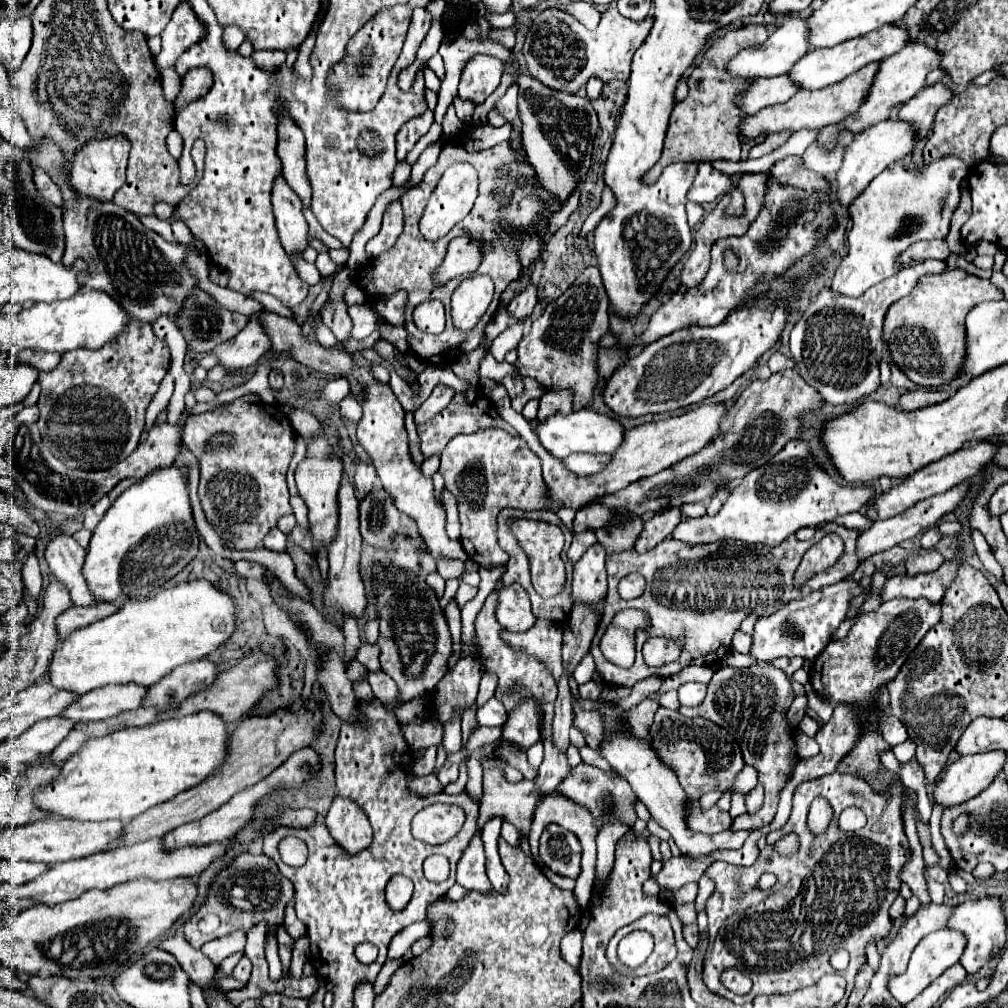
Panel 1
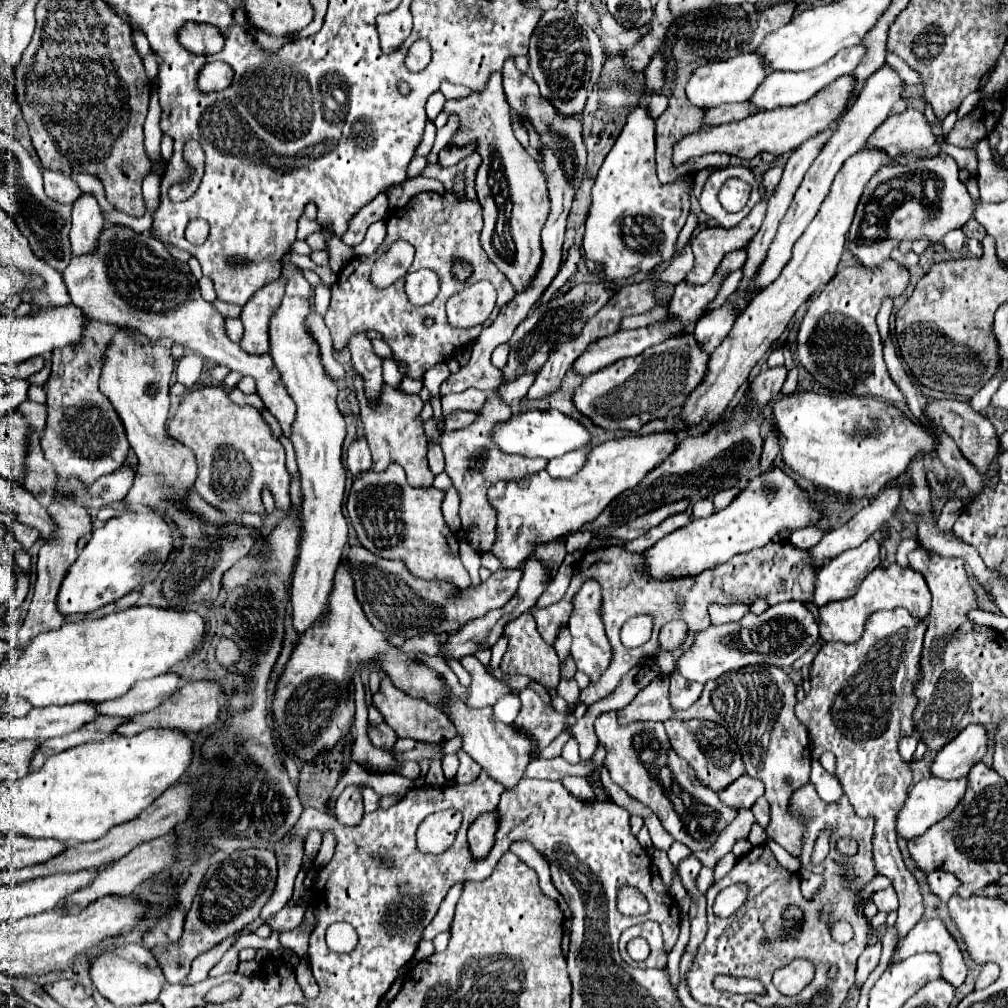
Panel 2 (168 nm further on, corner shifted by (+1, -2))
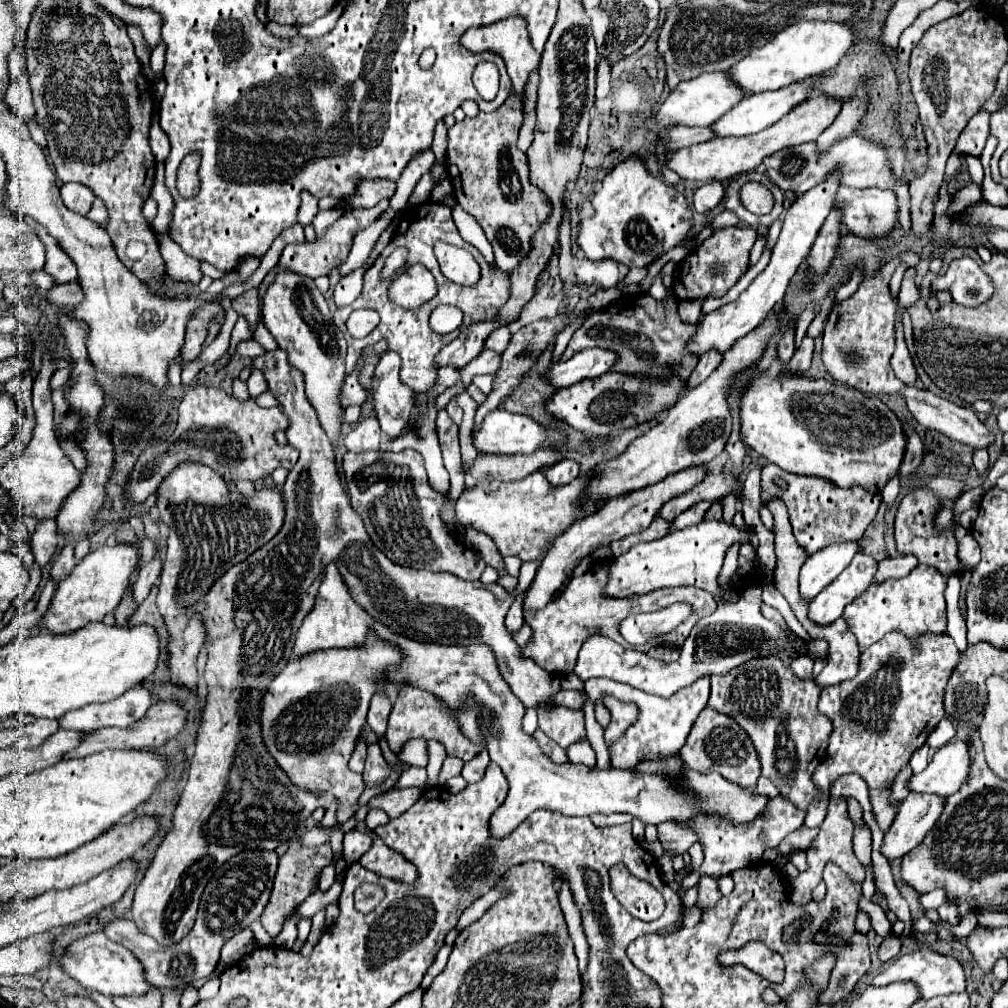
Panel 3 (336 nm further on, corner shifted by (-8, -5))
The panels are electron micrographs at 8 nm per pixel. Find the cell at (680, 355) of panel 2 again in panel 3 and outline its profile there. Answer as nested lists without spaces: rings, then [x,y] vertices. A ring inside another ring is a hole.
[[[609,371],[609,373],[603,373],[601,377],[585,379],[577,385],[557,389],[555,395],[547,401],[545,409],[555,419],[565,421],[575,431],[581,431],[587,437],[607,437],[611,433],[635,427],[655,417],[659,411],[673,407],[683,387],[685,385],[677,377],[671,377],[669,381],[653,383],[649,379],[637,379],[631,375]]]

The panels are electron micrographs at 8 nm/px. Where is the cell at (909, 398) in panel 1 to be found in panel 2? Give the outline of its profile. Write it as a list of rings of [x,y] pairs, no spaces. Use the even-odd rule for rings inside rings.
[[[928,400],[928,404],[926,404],[926,408],[922,410],[922,414],[924,414],[928,420],[932,420],[934,424],[938,424],[940,428],[944,428],[944,430],[954,438],[954,442],[958,444],[958,448],[962,450],[962,454],[964,454],[982,474],[988,472],[990,462],[996,460],[996,458],[1002,454],[1002,452],[1000,452],[1000,440],[998,440],[998,434],[996,434],[992,422],[990,422],[984,414],[972,410],[970,402],[960,402],[960,400]]]

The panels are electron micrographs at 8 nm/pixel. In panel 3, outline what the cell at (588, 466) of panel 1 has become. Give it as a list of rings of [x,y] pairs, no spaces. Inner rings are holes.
[[[571,459],[559,461],[559,463],[553,465],[549,471],[545,471],[545,477],[547,477],[547,481],[551,483],[551,487],[567,485],[567,483],[571,483],[577,475],[579,475],[579,465],[577,465],[575,461],[571,461]]]

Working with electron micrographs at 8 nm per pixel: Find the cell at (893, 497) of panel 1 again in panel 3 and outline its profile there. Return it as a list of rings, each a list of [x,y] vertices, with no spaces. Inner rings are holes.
[[[855,543],[829,545],[815,555],[811,555],[801,567],[799,575],[799,593],[803,601],[813,601],[829,583],[833,583],[839,573],[851,563],[855,553],[859,551]]]

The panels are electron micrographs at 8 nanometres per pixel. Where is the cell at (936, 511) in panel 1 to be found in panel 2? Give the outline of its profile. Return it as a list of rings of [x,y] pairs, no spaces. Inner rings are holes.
[[[868,538],[820,568],[814,592],[816,606],[852,596],[860,588],[860,582],[880,564],[880,546],[882,538]]]

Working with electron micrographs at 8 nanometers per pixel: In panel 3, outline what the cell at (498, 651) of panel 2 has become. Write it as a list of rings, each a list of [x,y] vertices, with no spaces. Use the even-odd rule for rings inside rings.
[[[522,593],[515,599],[516,601],[511,605],[506,615],[504,625],[510,634],[517,632],[524,623],[522,608],[525,593]]]

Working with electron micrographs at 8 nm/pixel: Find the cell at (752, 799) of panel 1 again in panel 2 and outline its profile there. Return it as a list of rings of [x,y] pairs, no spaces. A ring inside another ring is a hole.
[[[760,796],[760,798],[754,802],[752,812],[754,812],[754,816],[756,816],[756,822],[766,828],[766,826],[768,826],[768,820],[770,820],[770,808],[768,808],[768,802],[766,802],[764,796]]]

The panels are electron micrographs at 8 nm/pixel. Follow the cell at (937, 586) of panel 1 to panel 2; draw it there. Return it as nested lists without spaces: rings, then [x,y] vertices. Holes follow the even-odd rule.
[[[894,563],[884,568],[874,568],[862,582],[860,590],[846,598],[846,600],[836,600],[828,602],[818,608],[820,616],[820,636],[830,642],[830,640],[840,640],[840,642],[856,642],[862,636],[864,622],[866,618],[876,612],[876,610],[892,610],[892,608],[906,608],[914,618],[926,618],[928,610],[931,610],[932,596],[930,590],[919,572],[912,568],[901,567]],[[878,572],[880,572],[880,582],[878,582]]]

